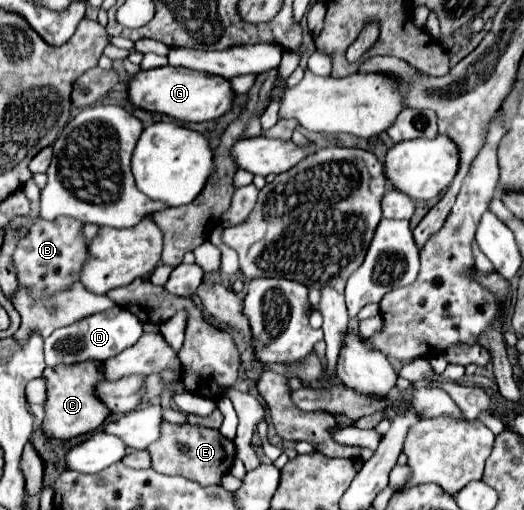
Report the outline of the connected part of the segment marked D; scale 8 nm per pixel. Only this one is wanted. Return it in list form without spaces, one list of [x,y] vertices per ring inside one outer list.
[[[110,308],[106,312],[98,312],[94,316],[88,316],[86,320],[78,320],[70,326],[54,330],[46,342],[44,342],[44,354],[46,354],[46,364],[48,366],[58,366],[58,364],[78,364],[86,360],[94,362],[104,362],[112,358],[114,354],[120,354],[126,346],[132,346],[138,342],[138,338],[144,334],[142,322],[126,312],[126,308]]]

